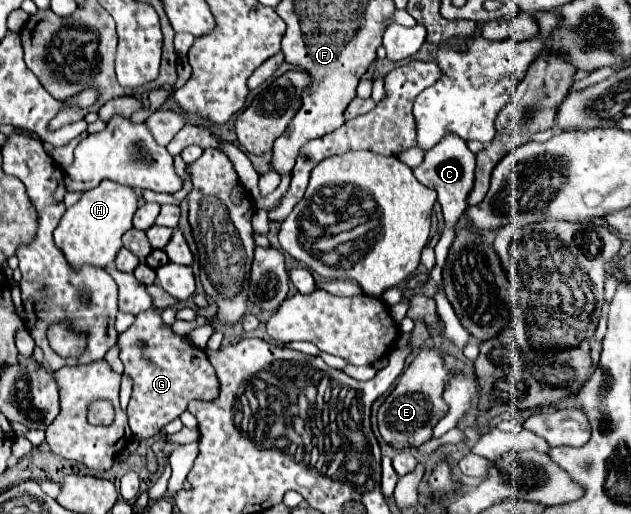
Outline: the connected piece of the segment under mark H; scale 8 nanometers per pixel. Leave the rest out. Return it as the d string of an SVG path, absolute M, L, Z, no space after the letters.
M102 180L100 186L84 192L80 200L64 212L58 228L54 230L54 242L74 268L80 268L82 264L104 268L114 262L118 250L122 248L122 234L132 228L132 216L136 210L138 196L134 188L112 180Z

